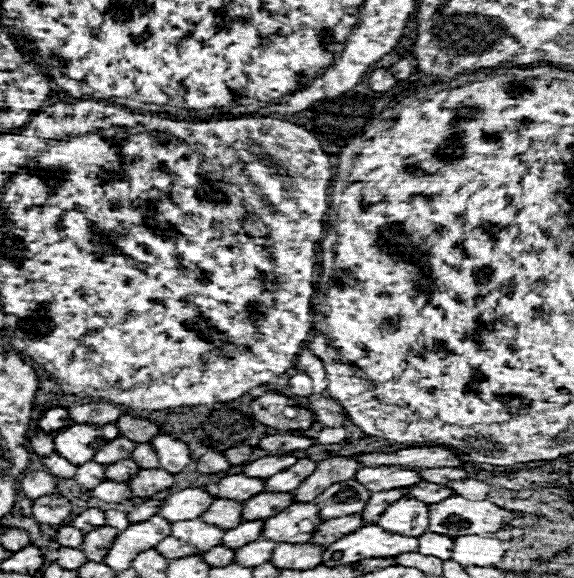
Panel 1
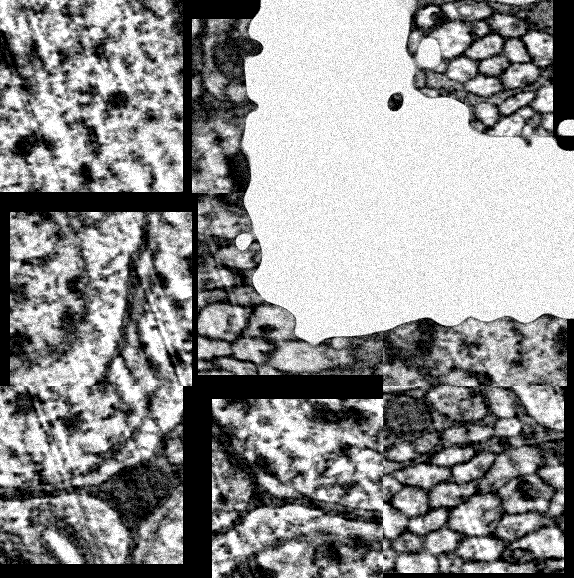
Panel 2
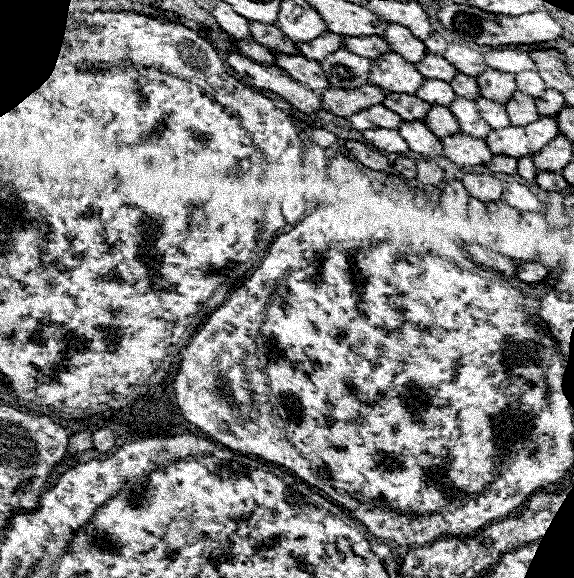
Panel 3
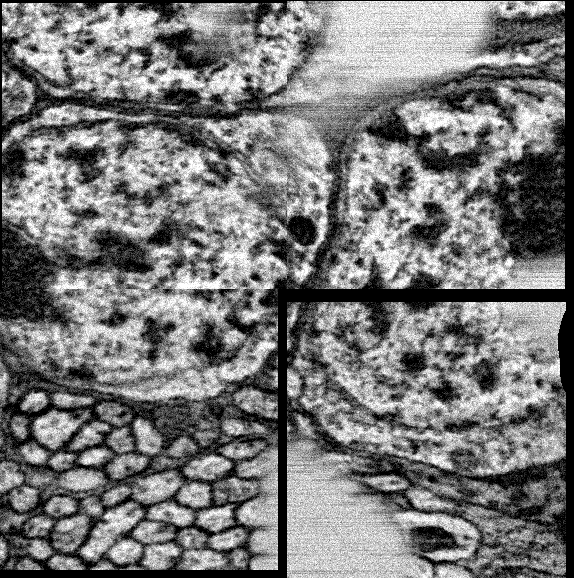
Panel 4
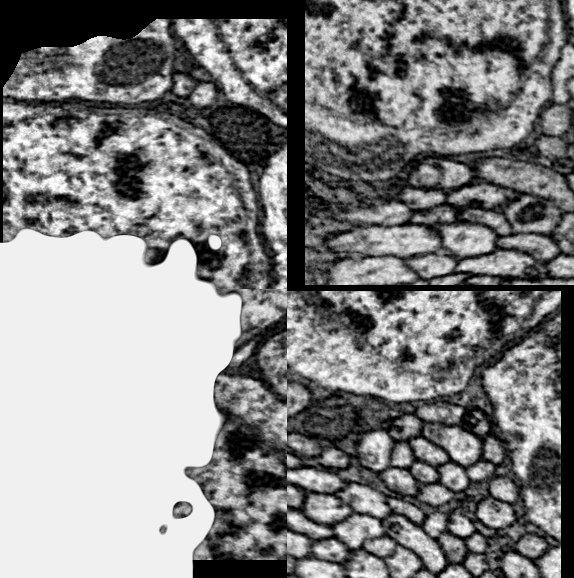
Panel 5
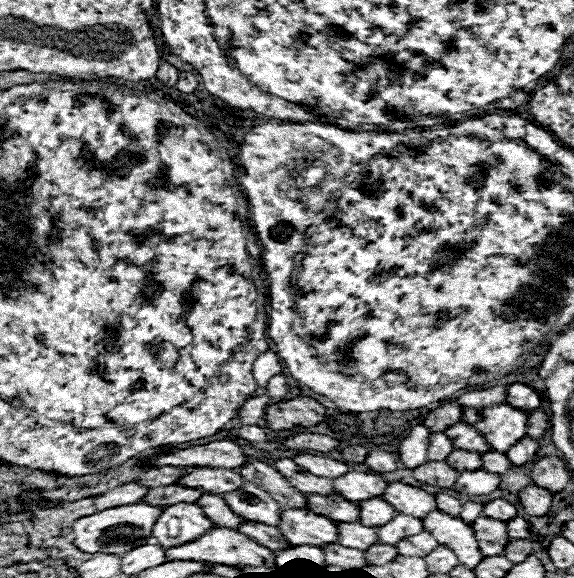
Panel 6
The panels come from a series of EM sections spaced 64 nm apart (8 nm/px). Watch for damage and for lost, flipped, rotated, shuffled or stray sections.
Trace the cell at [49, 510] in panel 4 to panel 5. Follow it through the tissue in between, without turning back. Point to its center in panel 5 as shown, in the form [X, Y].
[462, 526]

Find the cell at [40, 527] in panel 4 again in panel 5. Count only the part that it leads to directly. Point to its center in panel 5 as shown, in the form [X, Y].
[479, 544]

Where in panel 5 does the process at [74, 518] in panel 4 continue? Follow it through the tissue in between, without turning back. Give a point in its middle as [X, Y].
[454, 548]

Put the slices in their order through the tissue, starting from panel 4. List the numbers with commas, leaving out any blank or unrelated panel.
4, 6, 3, 1, 2, 5

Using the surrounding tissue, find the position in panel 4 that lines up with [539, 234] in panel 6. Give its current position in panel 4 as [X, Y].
[21, 233]

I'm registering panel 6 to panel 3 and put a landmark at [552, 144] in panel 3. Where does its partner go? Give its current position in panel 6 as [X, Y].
[480, 543]

